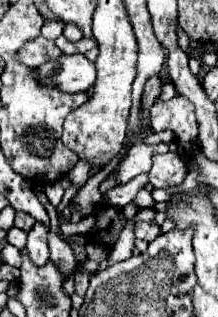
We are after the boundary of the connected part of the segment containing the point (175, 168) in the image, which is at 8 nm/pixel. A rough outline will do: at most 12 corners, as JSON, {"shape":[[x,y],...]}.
{"shape":[[178,152],[158,154],[150,170],[154,188],[180,186],[188,164]]}

